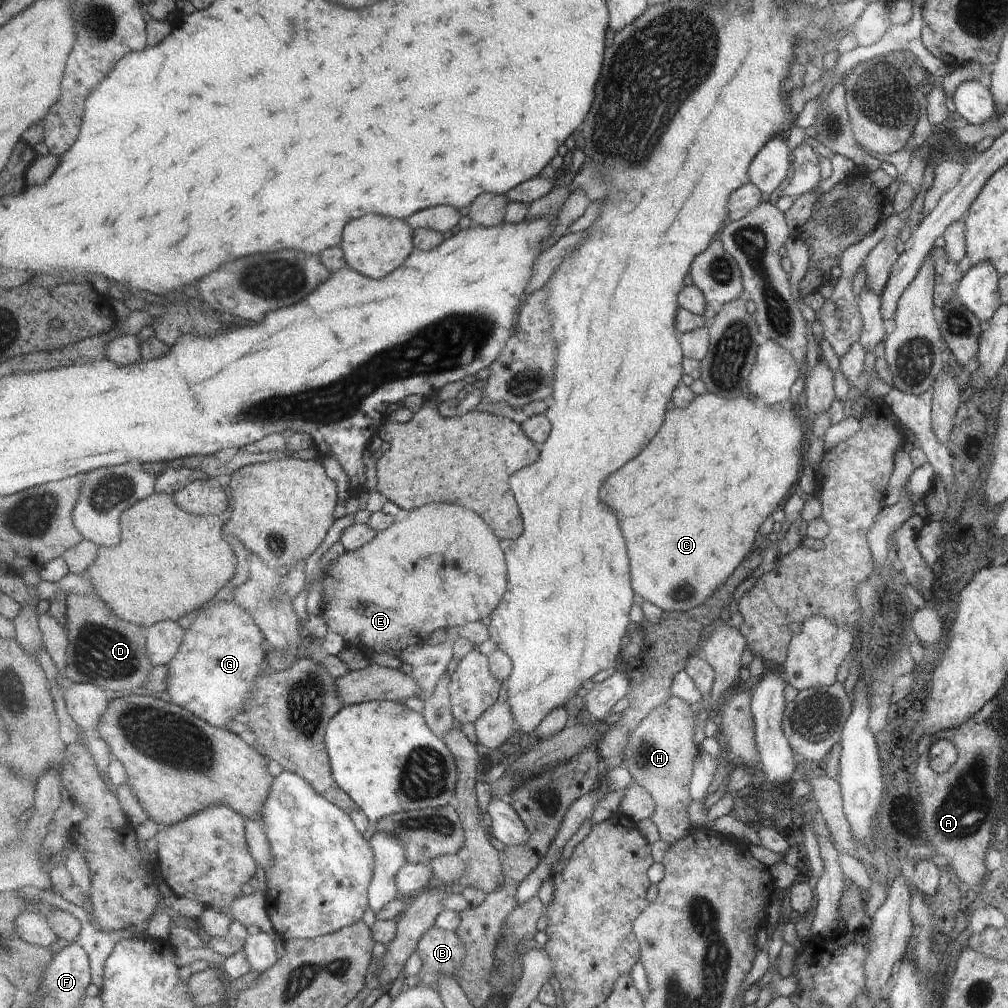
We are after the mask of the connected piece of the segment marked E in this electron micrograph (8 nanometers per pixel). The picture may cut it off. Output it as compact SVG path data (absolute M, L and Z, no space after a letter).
M429 504L415 510L409 511L409 516L405 520L395 521L395 524L385 530L378 532L373 542L362 546L354 551L346 551L331 560L323 568L325 577L325 590L321 598L323 612L323 620L327 623L328 630L335 630L337 634L341 634L345 638L345 642L349 645L356 646L360 650L368 652L387 652L398 657L399 652L403 652L409 646L425 645L426 640L433 640L433 632L441 632L441 628L449 629L453 626L463 626L472 622L479 622L487 616L493 614L493 610L501 604L504 594L508 588L508 561L505 562L505 554L503 548L499 544L499 538L495 536L495 532L487 526L487 522L473 510L457 506L457 504Z

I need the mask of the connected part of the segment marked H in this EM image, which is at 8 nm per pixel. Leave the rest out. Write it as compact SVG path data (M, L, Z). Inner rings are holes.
M672 696L671 700L651 710L651 714L631 733L625 748L624 766L637 784L652 793L656 809L650 820L656 825L660 838L668 845L683 841L693 827L689 816L689 806L693 801L689 785L697 760L695 725L700 716L691 710L691 703Z

